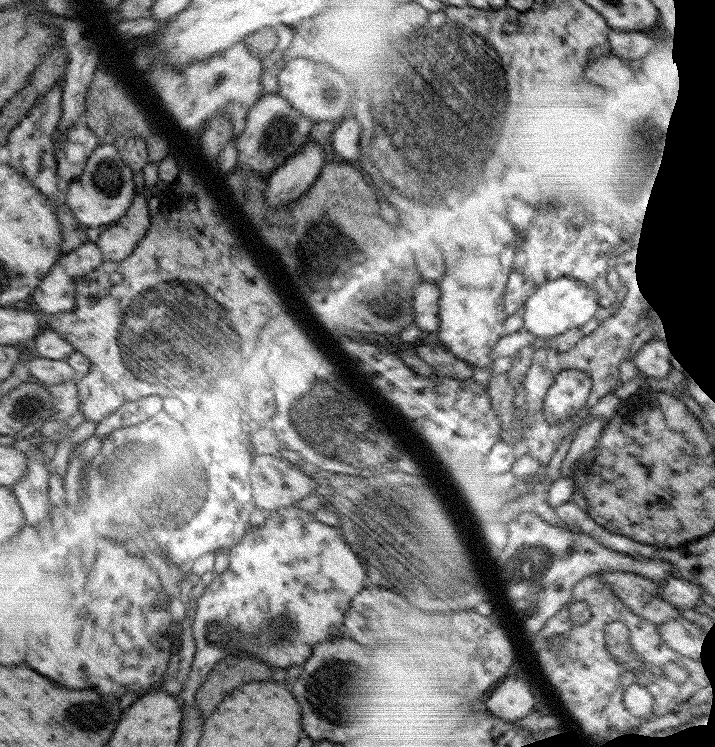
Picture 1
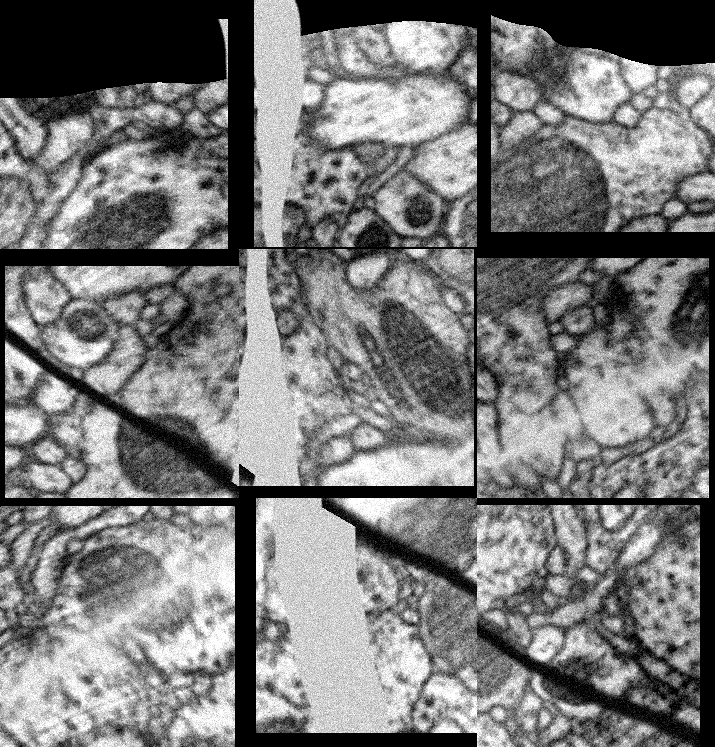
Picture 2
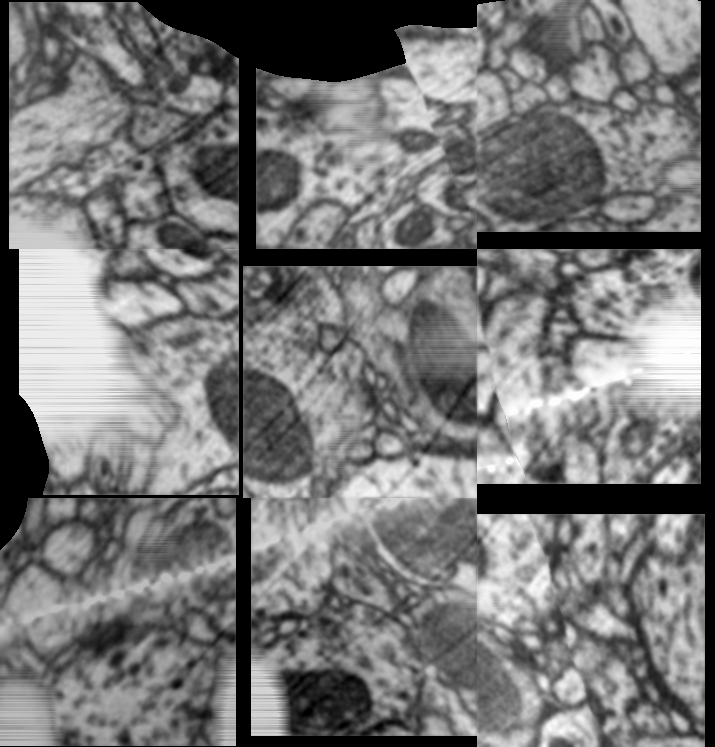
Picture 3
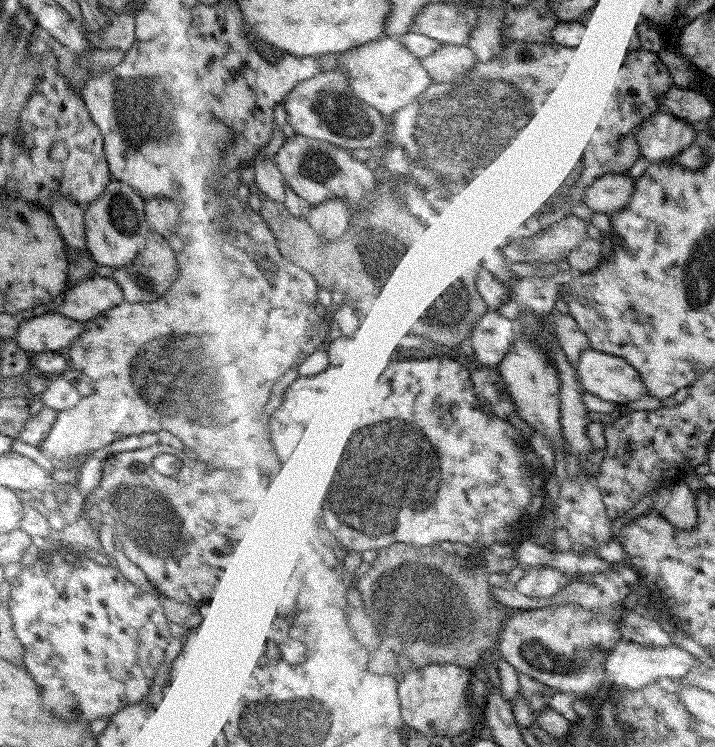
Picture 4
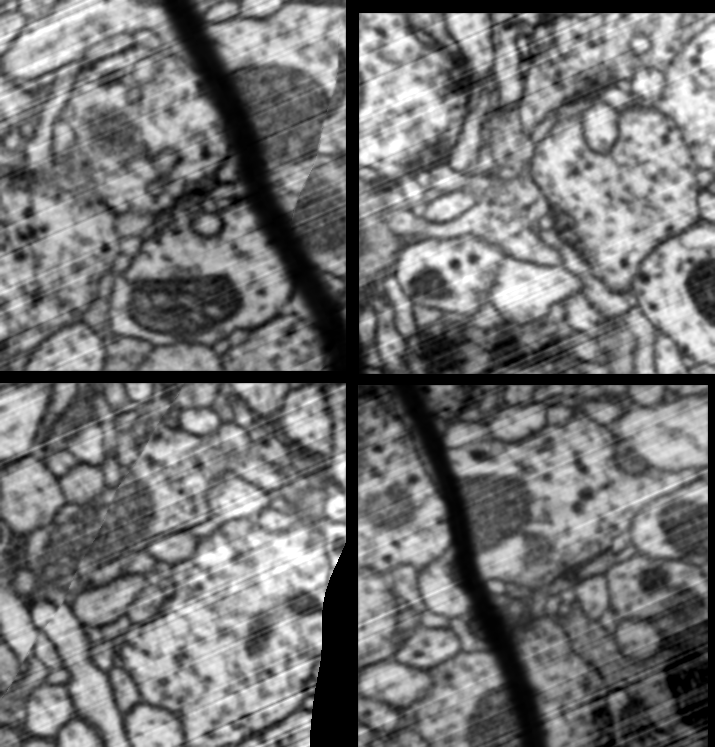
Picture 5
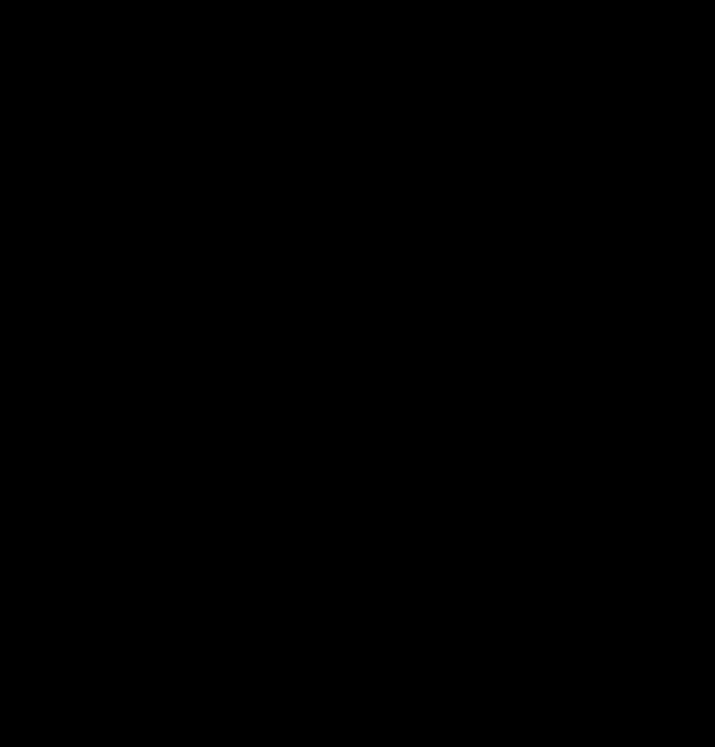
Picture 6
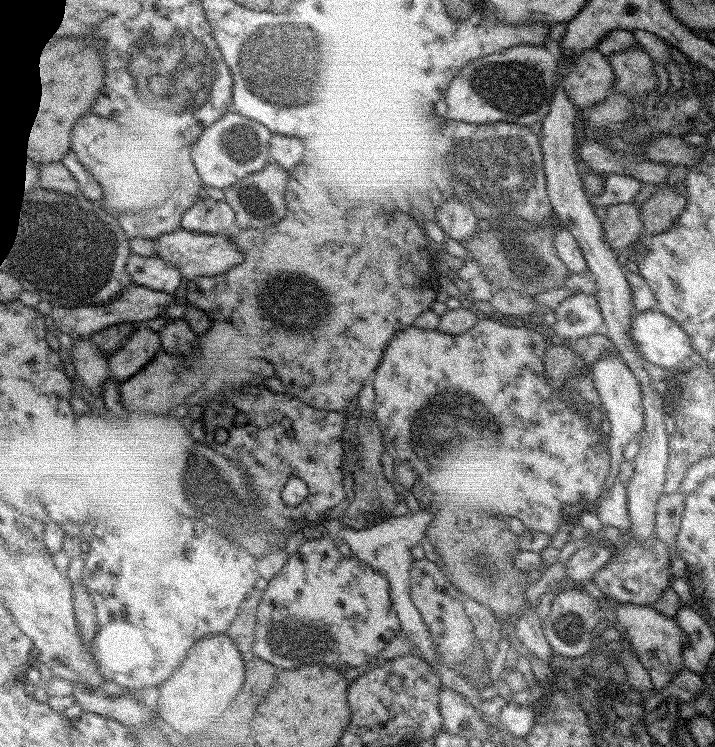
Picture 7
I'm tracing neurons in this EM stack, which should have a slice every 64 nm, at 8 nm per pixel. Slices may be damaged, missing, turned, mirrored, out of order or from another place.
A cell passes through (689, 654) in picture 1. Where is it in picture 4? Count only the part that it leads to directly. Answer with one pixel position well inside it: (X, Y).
(710, 708)

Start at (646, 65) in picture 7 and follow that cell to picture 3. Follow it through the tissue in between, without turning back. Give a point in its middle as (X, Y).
(531, 96)

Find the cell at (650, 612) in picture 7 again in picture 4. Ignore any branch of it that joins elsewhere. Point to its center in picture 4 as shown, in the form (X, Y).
(633, 666)

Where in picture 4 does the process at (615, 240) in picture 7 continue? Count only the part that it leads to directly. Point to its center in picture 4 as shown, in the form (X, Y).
(553, 244)

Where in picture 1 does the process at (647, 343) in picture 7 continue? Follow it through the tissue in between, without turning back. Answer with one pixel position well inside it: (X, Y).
(555, 307)

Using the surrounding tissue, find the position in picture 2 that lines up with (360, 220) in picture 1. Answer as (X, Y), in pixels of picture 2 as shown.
(427, 308)

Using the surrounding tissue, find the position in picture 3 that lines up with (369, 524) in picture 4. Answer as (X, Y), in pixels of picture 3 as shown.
(422, 562)

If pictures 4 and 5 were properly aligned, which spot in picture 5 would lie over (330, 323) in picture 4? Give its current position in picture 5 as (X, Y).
(614, 732)

